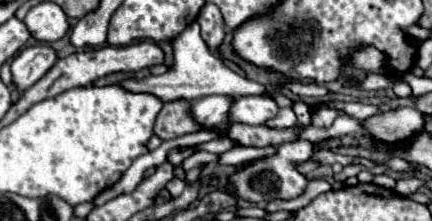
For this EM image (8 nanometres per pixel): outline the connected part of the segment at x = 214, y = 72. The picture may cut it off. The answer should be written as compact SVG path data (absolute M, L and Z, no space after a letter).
M198 21L190 23L172 41L172 45L174 45L174 59L176 59L176 63L172 65L172 69L168 73L164 73L164 75L152 75L152 77L140 79L140 81L124 81L122 87L128 87L128 91L152 91L154 95L160 95L160 99L164 99L164 101L174 101L174 99L194 101L194 99L208 97L208 95L244 97L244 95L262 95L262 93L268 93L264 89L264 85L254 83L250 79L244 79L244 77L236 75L218 57L214 57L210 53L208 45L200 37L200 25L198 25Z

